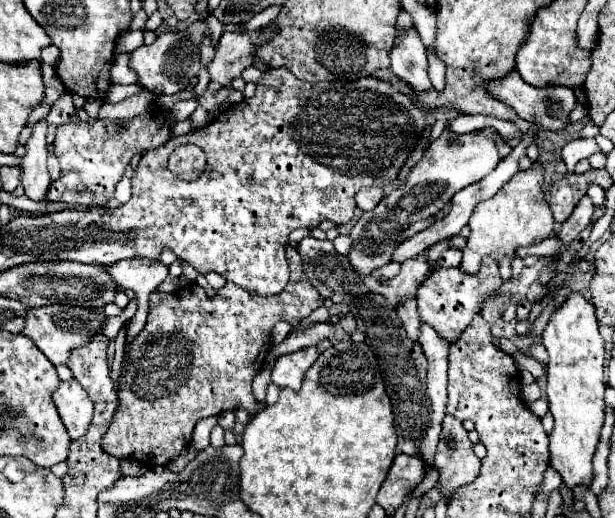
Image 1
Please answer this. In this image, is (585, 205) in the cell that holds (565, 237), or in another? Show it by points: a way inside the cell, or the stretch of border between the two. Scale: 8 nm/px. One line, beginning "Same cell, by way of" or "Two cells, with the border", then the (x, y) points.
Same cell, by way of (573, 222)

